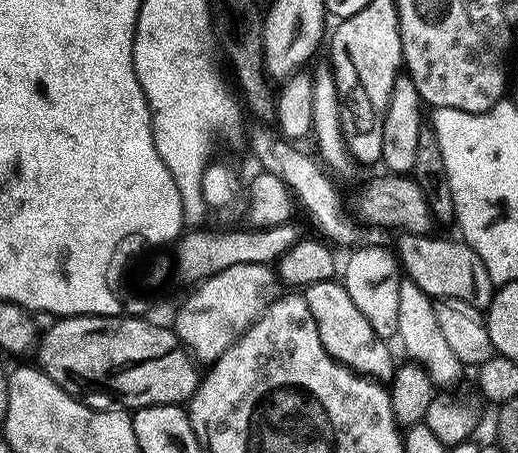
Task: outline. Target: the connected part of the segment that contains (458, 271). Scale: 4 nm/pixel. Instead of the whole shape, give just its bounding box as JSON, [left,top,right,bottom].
[396,235,496,310]

